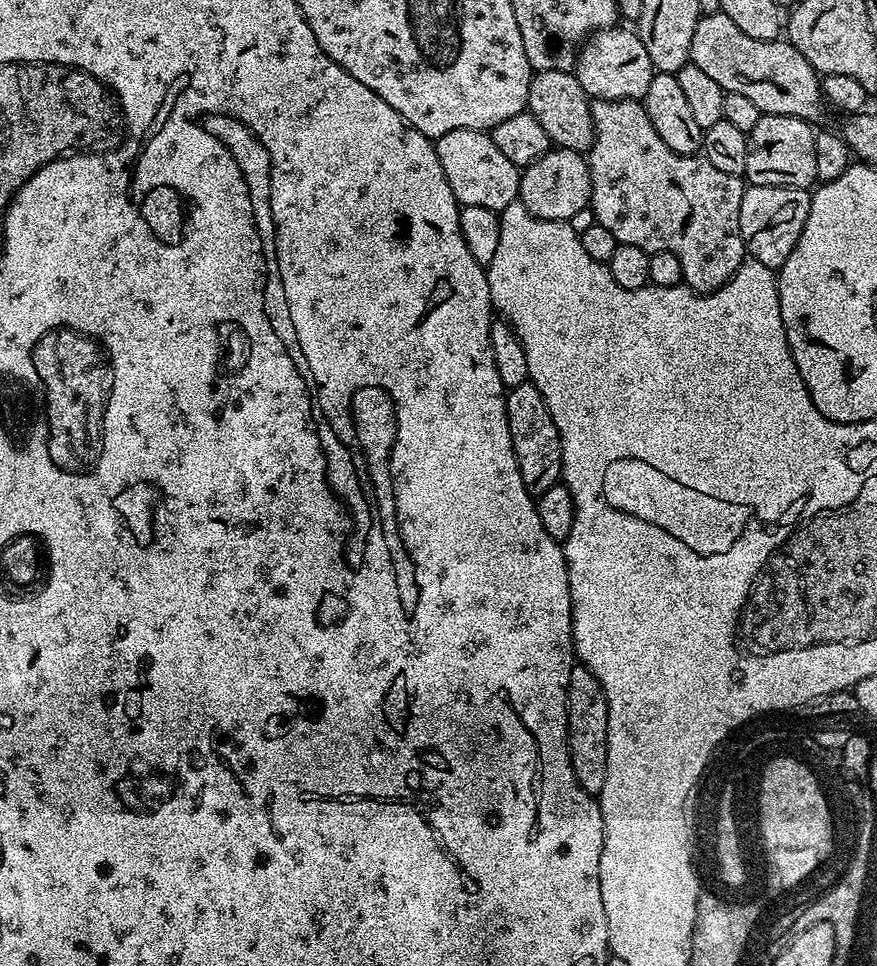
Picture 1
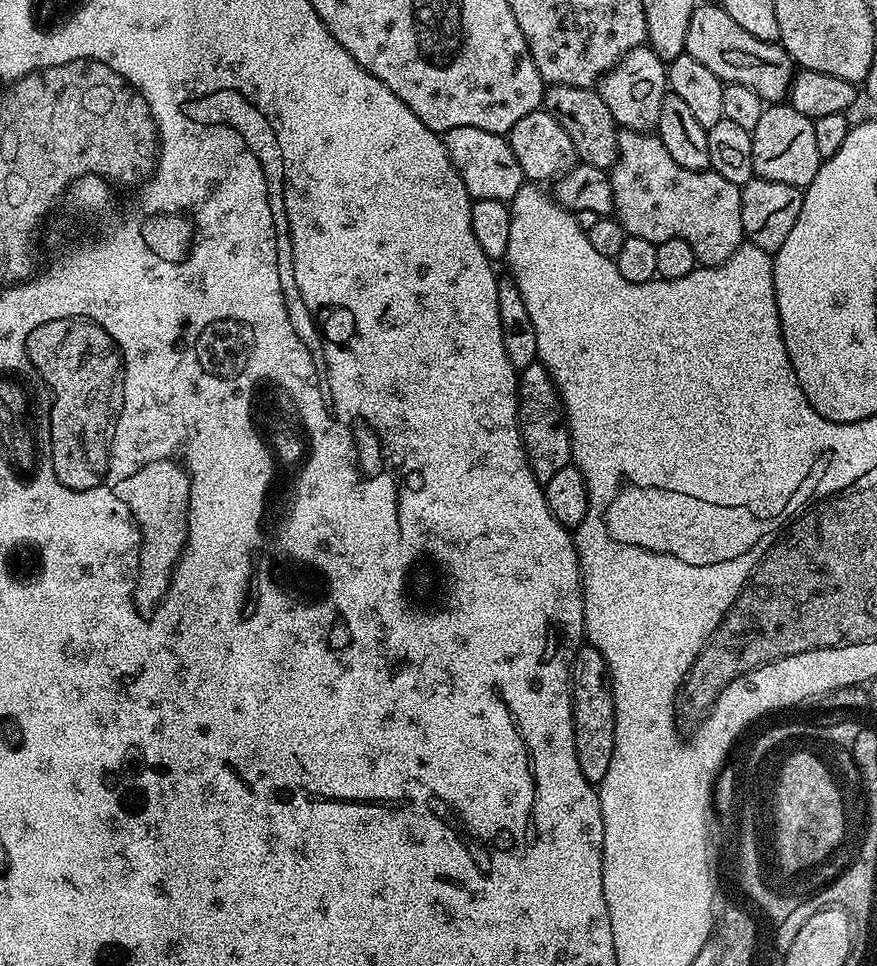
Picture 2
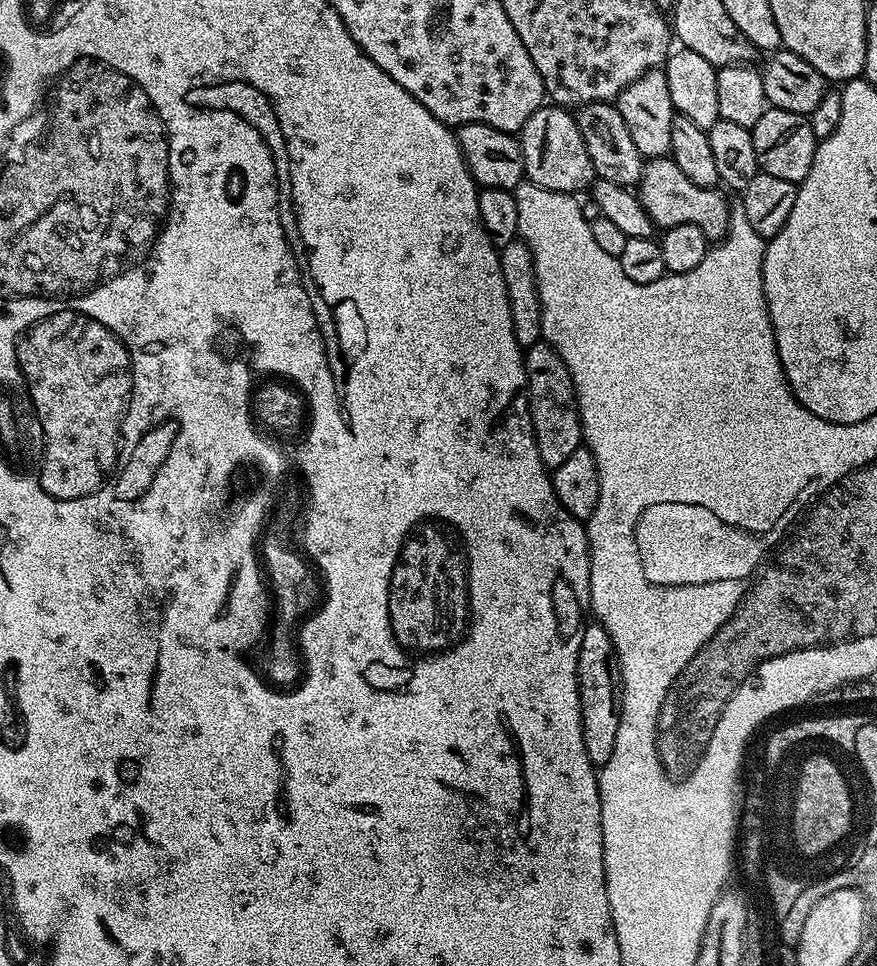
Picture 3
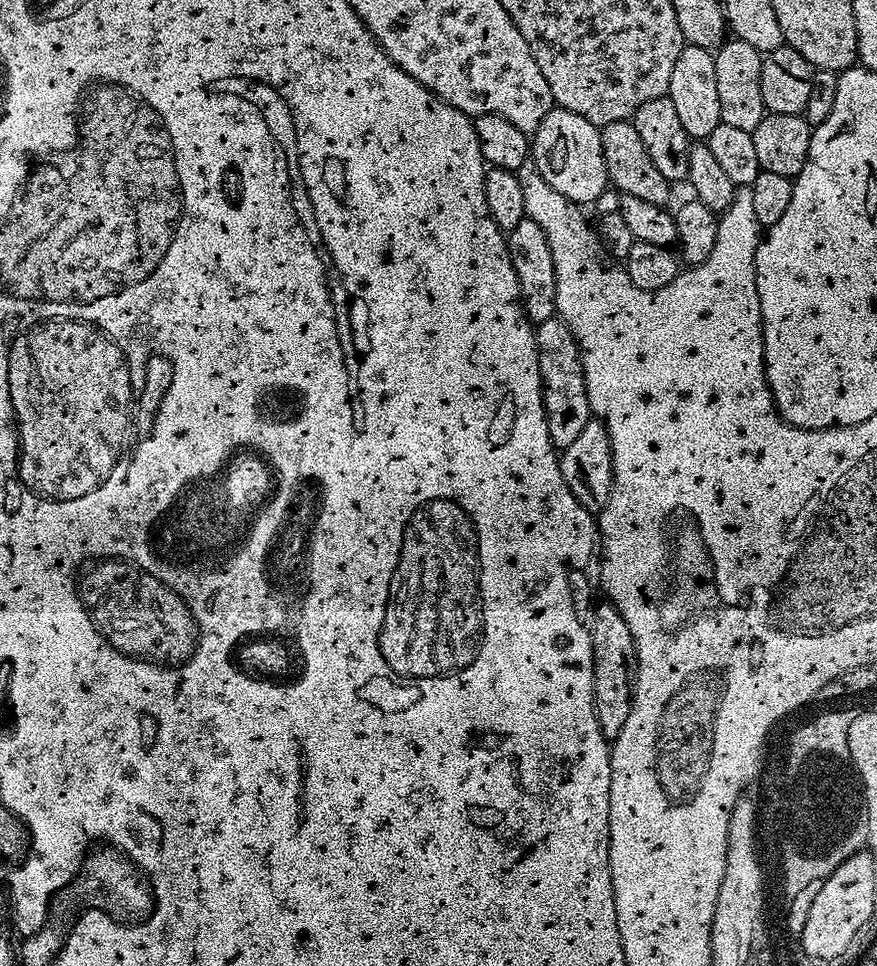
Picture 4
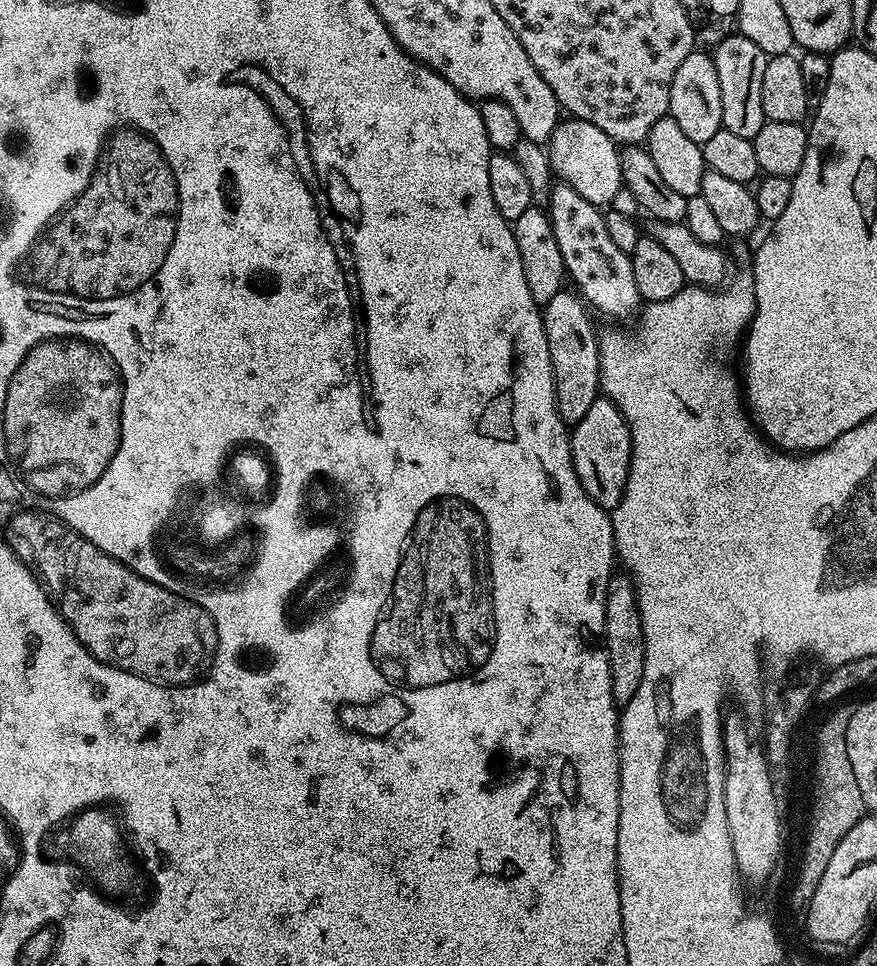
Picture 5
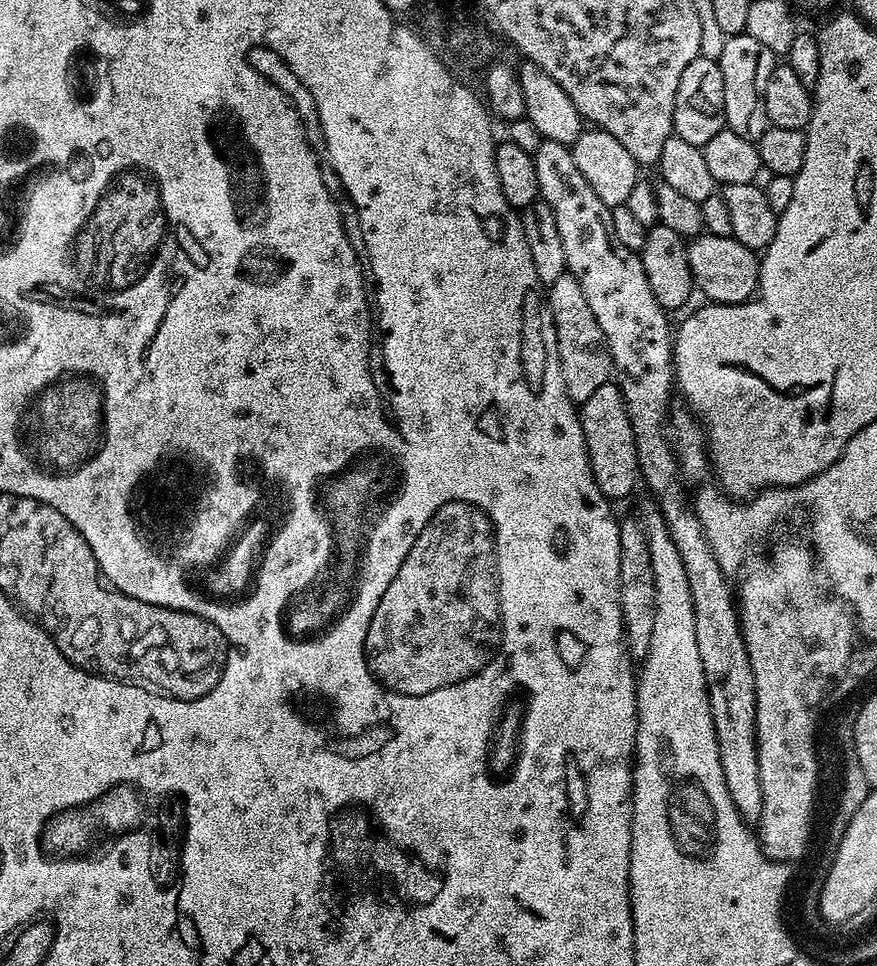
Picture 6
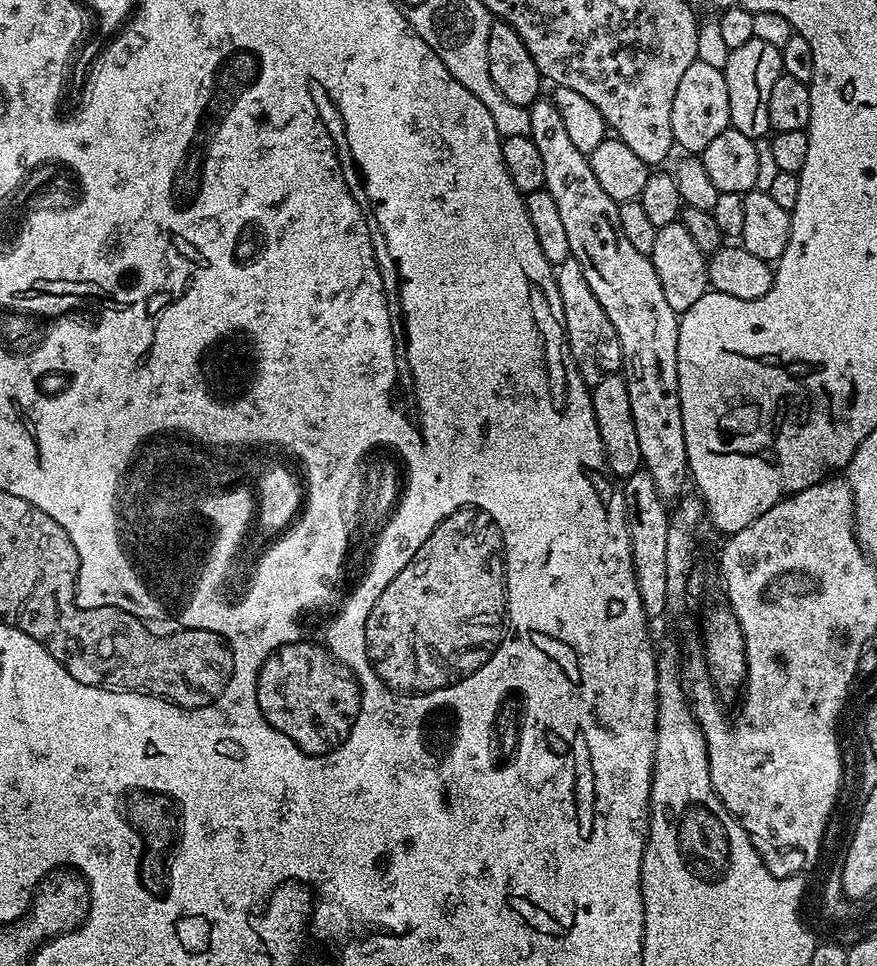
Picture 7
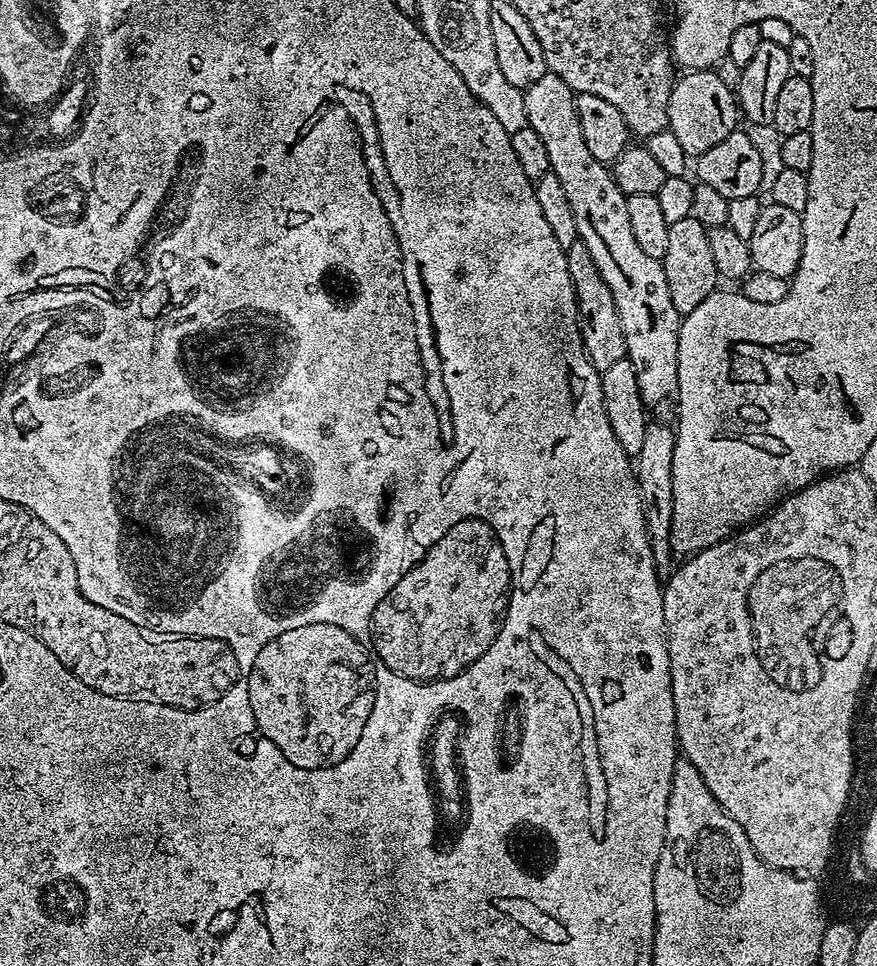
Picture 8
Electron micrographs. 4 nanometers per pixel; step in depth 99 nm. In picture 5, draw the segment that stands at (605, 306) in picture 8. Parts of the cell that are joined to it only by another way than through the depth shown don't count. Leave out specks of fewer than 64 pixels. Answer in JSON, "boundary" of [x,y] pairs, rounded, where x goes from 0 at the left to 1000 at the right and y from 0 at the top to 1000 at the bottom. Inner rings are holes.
{"boundary":[[[640,300],[627,308],[625,315],[619,316],[620,341],[623,342],[623,358],[627,358],[627,375],[629,376],[629,386],[634,394],[632,404],[634,405],[634,425],[643,434],[643,438],[655,441],[673,424],[673,420],[685,409],[684,404],[684,354],[681,341],[675,341],[676,328],[668,318],[667,312],[662,310],[656,301]]]}

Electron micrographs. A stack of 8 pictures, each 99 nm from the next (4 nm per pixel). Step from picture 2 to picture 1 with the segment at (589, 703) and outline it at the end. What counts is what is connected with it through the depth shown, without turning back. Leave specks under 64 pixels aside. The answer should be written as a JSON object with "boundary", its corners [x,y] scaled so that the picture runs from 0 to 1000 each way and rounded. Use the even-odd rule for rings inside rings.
{"boundary":[[[653,686],[648,707],[648,780],[650,793],[655,793],[655,805],[659,805],[659,814],[673,823],[683,825],[686,813],[691,811],[691,785],[693,784],[693,724],[677,698],[665,687]]]}

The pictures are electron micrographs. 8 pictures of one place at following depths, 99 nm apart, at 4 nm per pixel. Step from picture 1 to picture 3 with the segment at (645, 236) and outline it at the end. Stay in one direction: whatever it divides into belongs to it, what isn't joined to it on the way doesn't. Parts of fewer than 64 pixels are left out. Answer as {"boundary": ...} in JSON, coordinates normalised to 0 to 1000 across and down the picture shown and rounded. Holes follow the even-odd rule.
{"boundary":[[[765,164],[739,166],[727,192],[730,209],[737,222],[741,222],[743,231],[749,237],[756,238],[779,232],[796,234],[796,238],[804,240],[812,251],[820,249],[830,237],[832,207],[829,207],[824,201],[827,202],[820,194],[791,193],[791,188],[787,188],[787,184],[782,184],[782,180],[773,176],[773,172]]]}

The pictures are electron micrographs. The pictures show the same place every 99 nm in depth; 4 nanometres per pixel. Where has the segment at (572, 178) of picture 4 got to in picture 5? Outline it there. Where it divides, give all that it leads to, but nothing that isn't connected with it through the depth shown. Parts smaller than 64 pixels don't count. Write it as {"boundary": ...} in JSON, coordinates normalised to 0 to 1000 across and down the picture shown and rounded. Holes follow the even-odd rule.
{"boundary":[[[656,122],[640,123],[623,152],[631,179],[642,189],[659,197],[659,201],[664,201],[668,209],[681,213],[697,212],[700,201],[705,201],[705,197],[712,194],[707,153],[702,146],[682,135],[682,130]]]}

